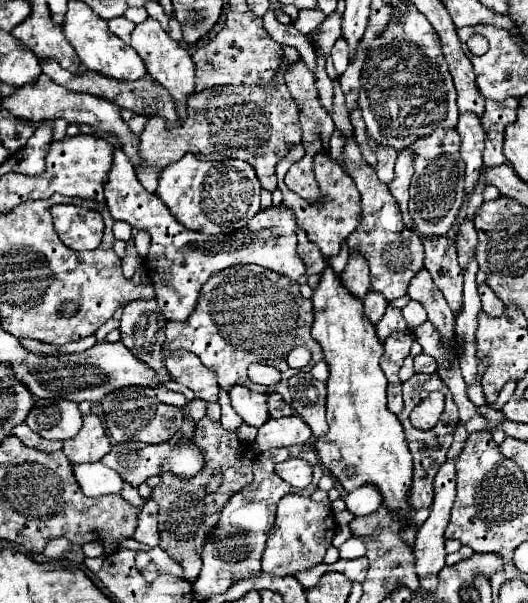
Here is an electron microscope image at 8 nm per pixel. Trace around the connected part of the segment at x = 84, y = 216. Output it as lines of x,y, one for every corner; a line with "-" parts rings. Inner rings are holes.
57,204
51,208
55,232
71,250
95,250
103,236
103,218
97,210

